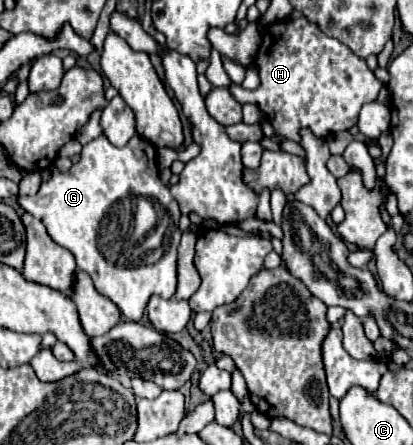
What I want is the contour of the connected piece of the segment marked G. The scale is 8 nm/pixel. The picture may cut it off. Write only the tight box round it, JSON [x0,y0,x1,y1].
[18,136,180,322]

